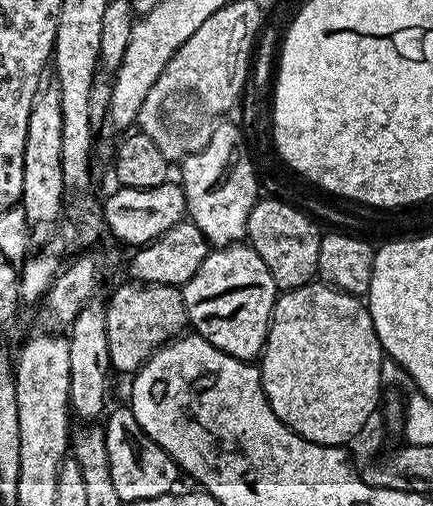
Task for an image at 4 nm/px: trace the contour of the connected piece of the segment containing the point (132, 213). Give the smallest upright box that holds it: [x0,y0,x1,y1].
[101,180,187,248]

